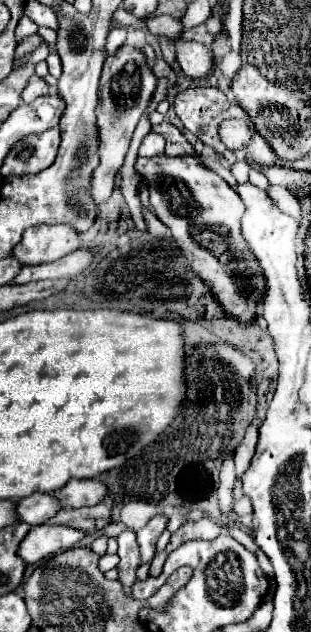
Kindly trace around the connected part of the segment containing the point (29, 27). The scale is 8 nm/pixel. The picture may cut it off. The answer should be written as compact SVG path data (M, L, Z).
M22 16L22 20L20 20L18 26L16 26L16 40L20 42L22 38L32 36L34 32L38 32L38 26L36 26L28 16Z

